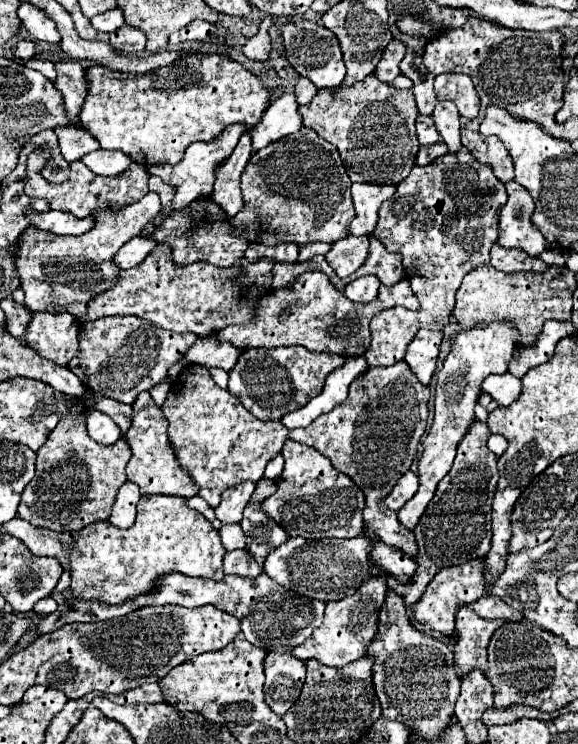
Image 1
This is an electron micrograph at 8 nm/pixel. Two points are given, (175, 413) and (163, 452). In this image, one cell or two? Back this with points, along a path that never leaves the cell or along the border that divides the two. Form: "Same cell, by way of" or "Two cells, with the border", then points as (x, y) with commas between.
Two cells, with the border (161, 408), (164, 418), (168, 421), (167, 435), (172, 443), (172, 448), (176, 451), (176, 456), (182, 468), (185, 468), (193, 479)

